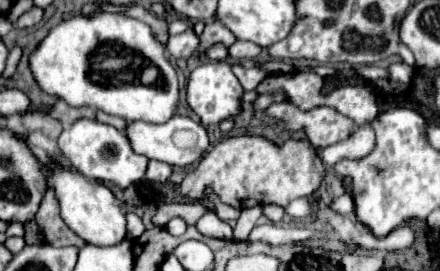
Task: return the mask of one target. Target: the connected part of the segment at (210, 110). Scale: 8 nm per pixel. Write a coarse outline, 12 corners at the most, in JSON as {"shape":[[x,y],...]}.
{"shape":[[226,60],[188,78],[188,104],[204,126],[240,114],[244,88]]}

